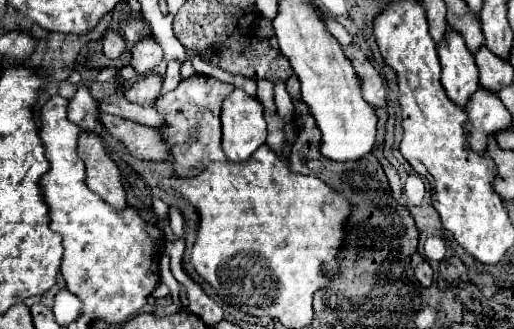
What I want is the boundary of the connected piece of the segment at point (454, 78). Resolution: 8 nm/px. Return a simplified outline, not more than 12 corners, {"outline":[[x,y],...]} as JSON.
{"outline":[[458,31],[438,45],[442,85],[464,107],[480,87],[474,55]]}

